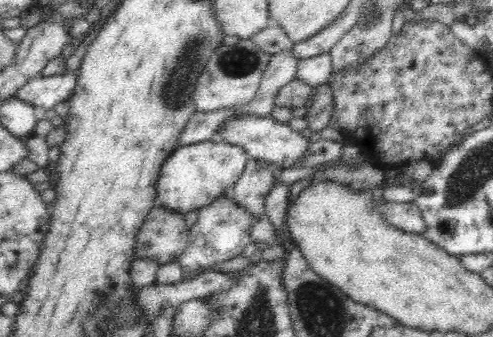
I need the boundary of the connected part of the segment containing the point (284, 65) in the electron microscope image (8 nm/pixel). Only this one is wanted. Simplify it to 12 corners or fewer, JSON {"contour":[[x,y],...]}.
{"contour":[[291,48],[272,54],[255,99],[240,112],[270,116],[278,92],[296,78]]}

